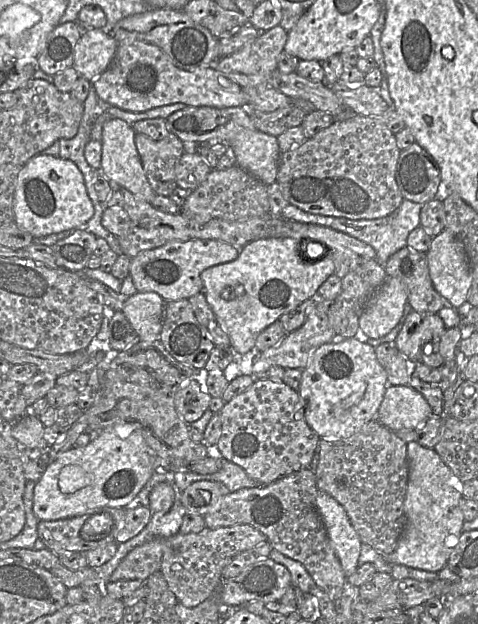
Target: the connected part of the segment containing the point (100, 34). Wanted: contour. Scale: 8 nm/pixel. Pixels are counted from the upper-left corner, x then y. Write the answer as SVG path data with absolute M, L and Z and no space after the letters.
M85 29L75 48L73 67L80 77L91 82L110 66L117 48L109 31Z

